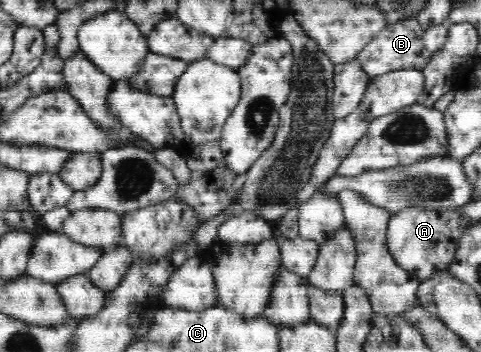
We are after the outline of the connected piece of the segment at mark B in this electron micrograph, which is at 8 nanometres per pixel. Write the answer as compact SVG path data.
M416 17L388 24L387 27L384 27L384 31L375 35L372 41L368 42L368 45L358 53L356 58L369 78L375 78L394 70L415 69L422 72L431 58L431 53L423 42L424 32L424 27Z

